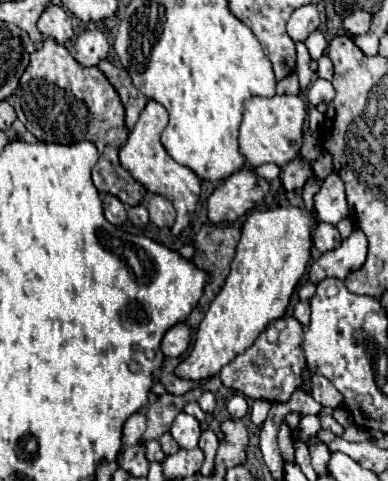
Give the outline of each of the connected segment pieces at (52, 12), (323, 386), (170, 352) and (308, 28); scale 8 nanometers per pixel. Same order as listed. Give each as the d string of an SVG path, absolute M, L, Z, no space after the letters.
M51 4L43 16L37 22L37 28L43 36L57 40L59 44L65 44L73 36L73 24L71 18L65 14L63 8Z
M313 374L311 376L311 382L313 382L313 388L311 388L311 396L323 404L325 408L337 408L343 404L343 396L341 392L337 392L337 388L333 388L333 384L321 376L321 374Z
M185 322L175 324L173 328L169 328L161 340L161 350L165 356L181 356L187 348L189 348L189 326Z
M313 4L297 8L287 22L287 34L291 36L293 42L303 42L317 28L319 28L319 10Z

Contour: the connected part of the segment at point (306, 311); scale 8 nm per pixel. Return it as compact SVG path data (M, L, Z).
M297 302L297 306L295 306L295 318L303 324L303 326L307 326L309 324L309 314L311 314L311 306L309 306L309 302Z

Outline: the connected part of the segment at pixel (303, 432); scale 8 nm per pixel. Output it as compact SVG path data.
M301 416L301 422L297 426L297 438L307 442L311 436L315 436L321 430L317 416Z

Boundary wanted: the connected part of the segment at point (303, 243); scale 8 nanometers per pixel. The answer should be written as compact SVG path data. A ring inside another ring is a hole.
M297 206L255 210L245 220L231 272L199 324L191 354L175 370L179 378L203 380L219 374L225 364L255 342L271 320L285 314L297 282L307 272L313 230L315 222L311 212Z

